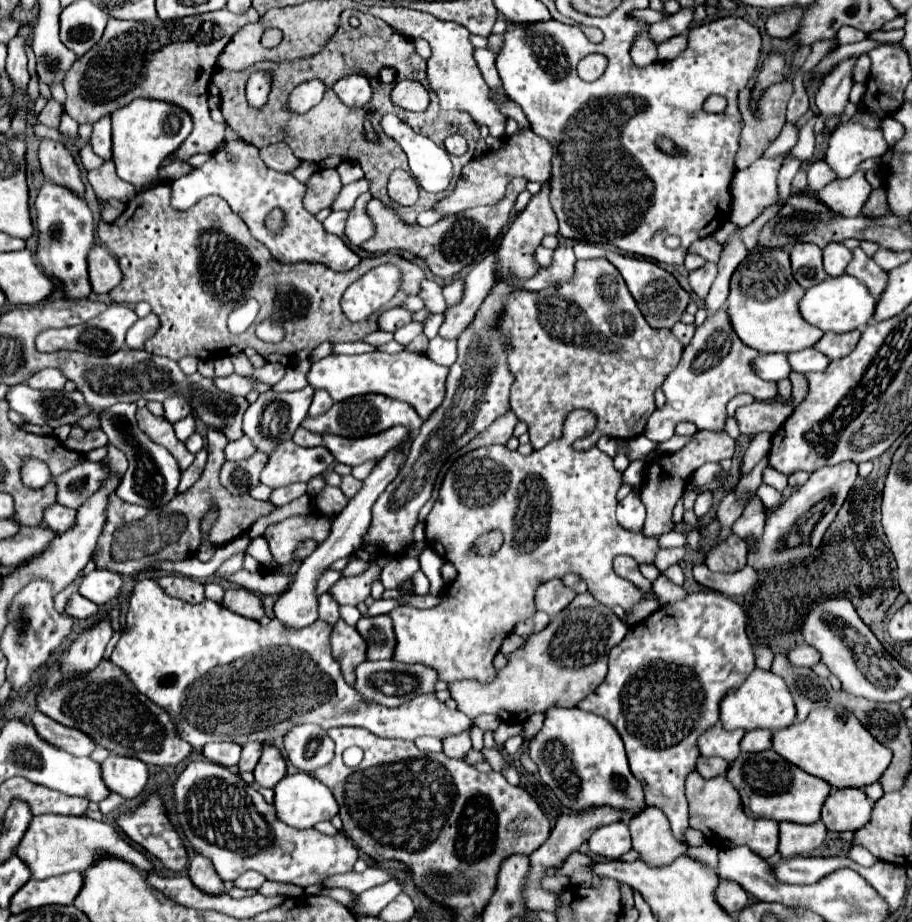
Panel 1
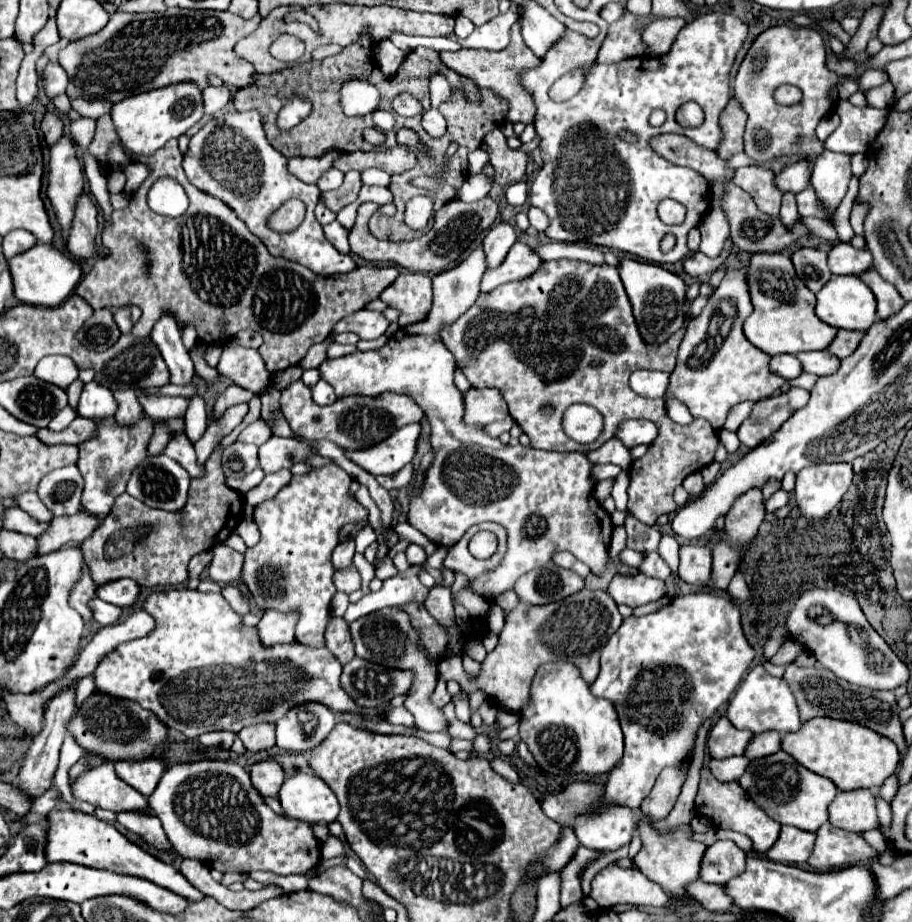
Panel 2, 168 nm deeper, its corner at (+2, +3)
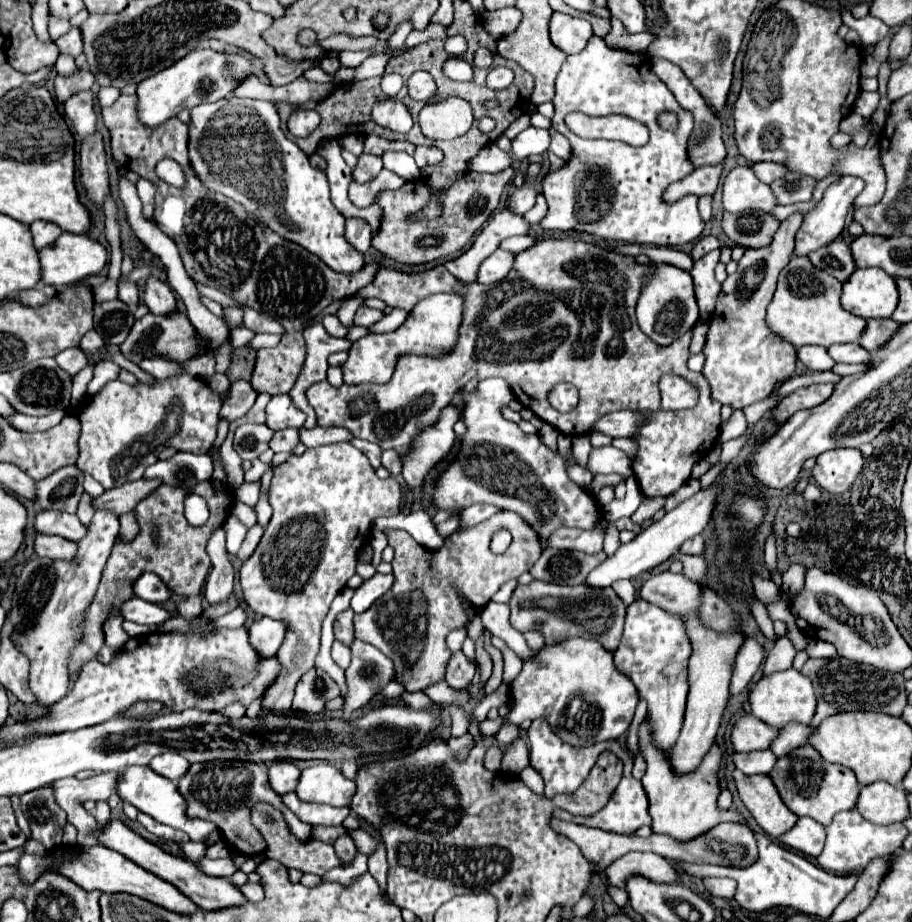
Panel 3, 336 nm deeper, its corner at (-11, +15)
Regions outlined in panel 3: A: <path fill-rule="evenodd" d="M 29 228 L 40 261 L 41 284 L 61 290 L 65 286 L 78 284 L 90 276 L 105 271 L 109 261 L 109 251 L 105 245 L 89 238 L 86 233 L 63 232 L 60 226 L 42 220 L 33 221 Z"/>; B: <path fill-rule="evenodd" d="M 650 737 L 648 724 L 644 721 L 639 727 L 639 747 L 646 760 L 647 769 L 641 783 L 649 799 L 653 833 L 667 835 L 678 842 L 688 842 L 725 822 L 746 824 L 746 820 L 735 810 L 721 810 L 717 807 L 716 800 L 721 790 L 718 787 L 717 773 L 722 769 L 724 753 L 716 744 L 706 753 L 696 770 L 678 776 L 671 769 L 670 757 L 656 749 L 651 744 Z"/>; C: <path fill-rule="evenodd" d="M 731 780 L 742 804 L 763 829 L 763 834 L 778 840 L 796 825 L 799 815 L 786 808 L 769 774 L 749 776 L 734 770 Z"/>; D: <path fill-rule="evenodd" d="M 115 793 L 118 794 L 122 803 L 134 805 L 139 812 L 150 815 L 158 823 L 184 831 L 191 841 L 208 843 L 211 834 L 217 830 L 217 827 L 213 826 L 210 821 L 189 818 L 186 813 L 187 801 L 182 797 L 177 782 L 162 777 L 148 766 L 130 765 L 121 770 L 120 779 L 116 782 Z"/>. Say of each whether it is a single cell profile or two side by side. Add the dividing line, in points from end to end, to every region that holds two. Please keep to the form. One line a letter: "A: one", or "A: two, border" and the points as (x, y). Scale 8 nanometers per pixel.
A: two, border (62, 231), (50, 245), (37, 250)
B: one
C: one
D: one

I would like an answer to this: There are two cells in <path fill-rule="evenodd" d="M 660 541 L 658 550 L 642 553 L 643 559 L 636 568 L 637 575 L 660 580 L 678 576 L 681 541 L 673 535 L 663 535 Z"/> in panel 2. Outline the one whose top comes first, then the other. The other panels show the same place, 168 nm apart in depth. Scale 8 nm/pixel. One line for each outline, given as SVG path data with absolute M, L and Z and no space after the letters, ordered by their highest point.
M663 535L659 543L659 553L663 556L664 561L670 570L670 578L678 576L678 568L680 561L678 559L678 552L681 541L673 535Z
M659 550L645 551L642 553L642 557L643 559L640 562L639 567L636 568L637 575L660 580L670 578L670 570L667 566L667 562L664 561Z

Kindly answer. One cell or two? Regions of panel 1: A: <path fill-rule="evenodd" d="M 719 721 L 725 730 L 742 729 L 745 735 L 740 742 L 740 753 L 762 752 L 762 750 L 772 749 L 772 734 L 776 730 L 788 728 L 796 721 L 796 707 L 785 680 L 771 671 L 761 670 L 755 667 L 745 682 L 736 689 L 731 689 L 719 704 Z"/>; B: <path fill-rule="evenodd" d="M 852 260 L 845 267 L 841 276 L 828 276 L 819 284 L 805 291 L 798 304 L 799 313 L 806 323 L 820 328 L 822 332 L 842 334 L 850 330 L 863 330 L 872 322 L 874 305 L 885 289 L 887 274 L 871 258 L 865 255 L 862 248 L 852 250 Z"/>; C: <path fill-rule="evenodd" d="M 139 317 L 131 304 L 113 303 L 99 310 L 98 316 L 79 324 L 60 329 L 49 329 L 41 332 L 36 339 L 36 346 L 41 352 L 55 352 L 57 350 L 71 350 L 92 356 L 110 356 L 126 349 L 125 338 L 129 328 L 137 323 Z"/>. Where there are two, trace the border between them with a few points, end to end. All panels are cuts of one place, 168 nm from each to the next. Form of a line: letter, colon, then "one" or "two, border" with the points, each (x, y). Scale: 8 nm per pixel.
A: two, border (745, 731), (756, 728), (768, 728), (773, 731)
B: two, border (845, 273), (854, 276), (866, 288), (868, 293), (876, 298)
C: one

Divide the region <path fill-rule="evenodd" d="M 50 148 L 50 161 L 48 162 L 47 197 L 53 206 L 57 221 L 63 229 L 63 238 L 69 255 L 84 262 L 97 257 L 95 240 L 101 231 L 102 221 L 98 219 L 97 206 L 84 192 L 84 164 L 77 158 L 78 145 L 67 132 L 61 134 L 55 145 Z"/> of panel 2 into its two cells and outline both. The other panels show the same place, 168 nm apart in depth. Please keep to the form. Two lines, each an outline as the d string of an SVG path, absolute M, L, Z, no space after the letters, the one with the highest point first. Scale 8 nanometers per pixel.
M61 134L61 138L49 148L46 193L66 241L75 213L75 204L84 192L84 183L87 180L84 177L84 164L77 158L78 145L70 134Z
M83 192L77 199L69 237L66 240L69 255L81 262L97 257L95 240L102 227L97 206L89 198Z

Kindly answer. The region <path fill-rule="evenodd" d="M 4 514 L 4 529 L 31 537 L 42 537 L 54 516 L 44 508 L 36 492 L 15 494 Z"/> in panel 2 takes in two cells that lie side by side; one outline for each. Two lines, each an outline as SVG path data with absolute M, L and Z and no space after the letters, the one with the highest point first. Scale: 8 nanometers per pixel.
M26 491L26 493L15 494L10 501L16 508L28 513L37 521L51 522L54 518L52 513L44 508L36 492Z
M13 504L8 506L4 515L4 529L11 532L38 538L50 528L50 522L37 521Z

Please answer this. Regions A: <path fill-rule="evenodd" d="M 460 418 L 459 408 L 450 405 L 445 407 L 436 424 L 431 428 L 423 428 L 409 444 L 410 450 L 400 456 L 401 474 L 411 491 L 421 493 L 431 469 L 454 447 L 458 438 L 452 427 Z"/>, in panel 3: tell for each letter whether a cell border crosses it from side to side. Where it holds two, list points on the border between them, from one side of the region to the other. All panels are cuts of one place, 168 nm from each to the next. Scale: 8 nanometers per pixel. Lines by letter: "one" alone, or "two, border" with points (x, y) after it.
A: one

